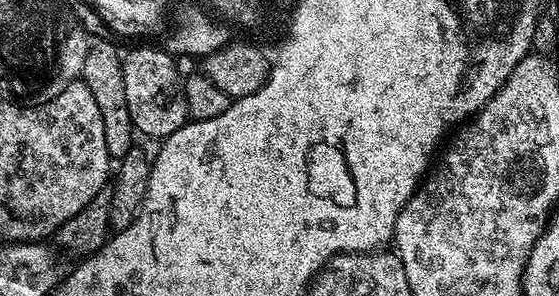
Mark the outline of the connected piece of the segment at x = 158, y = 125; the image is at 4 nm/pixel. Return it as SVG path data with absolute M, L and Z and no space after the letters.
M162 47L134 49L123 56L124 99L128 99L128 115L141 136L165 139L187 123L186 96L182 94L183 82L180 77L178 81L178 69L174 62L175 58Z

